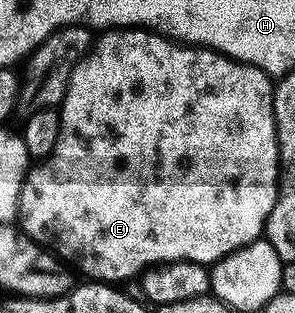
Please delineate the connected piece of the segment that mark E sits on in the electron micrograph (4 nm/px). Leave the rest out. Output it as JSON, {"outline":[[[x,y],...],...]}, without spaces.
{"outline":[[[146,28],[101,31],[87,54],[76,63],[68,79],[64,100],[58,106],[60,133],[52,155],[37,163],[36,169],[33,167],[19,185],[19,227],[35,244],[51,246],[61,261],[67,262],[77,273],[85,272],[88,275],[85,277],[92,282],[120,282],[116,280],[128,280],[131,276],[133,279],[139,277],[145,268],[169,260],[193,260],[211,266],[234,250],[252,244],[261,239],[278,187],[276,123],[272,113],[273,87],[273,81],[262,69],[231,60],[229,56],[210,48],[185,46]]]}

